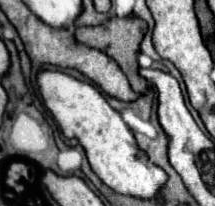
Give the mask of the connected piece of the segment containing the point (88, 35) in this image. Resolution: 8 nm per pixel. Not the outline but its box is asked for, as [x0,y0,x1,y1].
[74,16,146,94]

